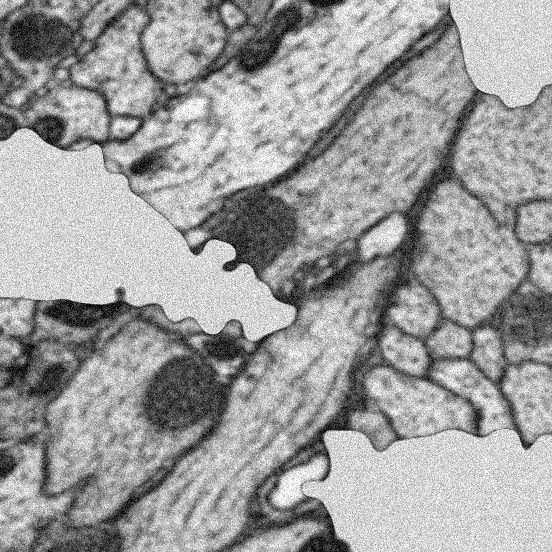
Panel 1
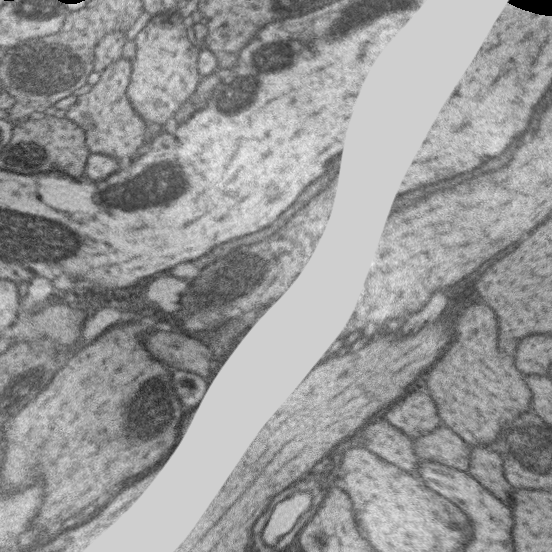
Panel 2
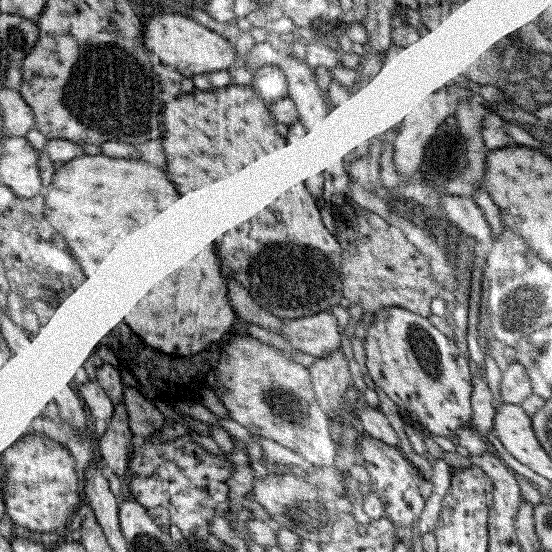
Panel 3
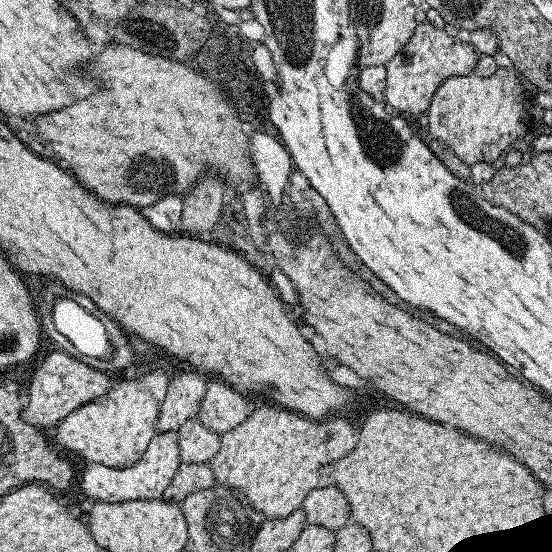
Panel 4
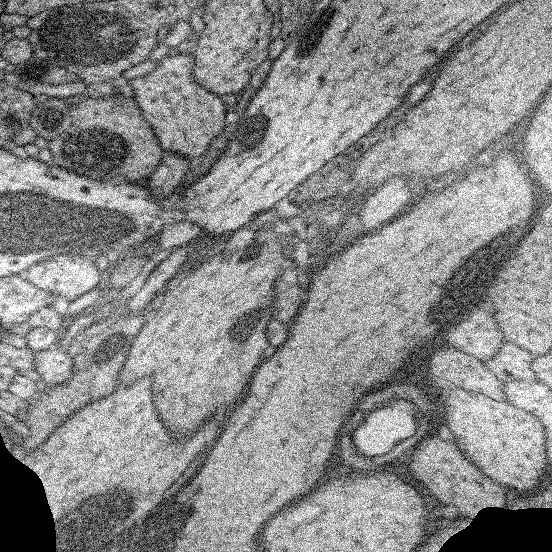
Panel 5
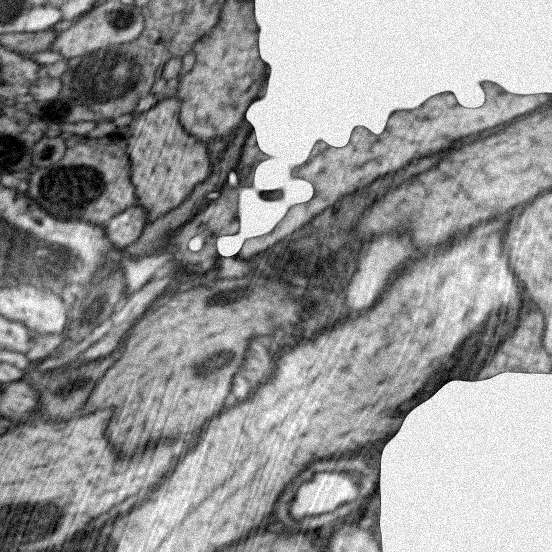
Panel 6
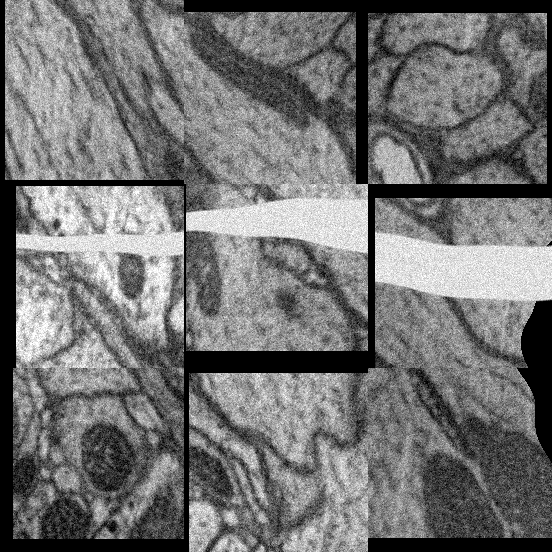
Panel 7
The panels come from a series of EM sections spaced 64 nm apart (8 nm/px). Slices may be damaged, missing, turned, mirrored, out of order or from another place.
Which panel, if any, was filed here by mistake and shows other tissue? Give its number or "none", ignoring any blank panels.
3

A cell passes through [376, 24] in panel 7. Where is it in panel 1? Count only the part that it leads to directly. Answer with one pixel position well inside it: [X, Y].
[451, 341]

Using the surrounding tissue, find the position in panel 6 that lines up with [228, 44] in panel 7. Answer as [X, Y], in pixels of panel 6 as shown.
[516, 337]

